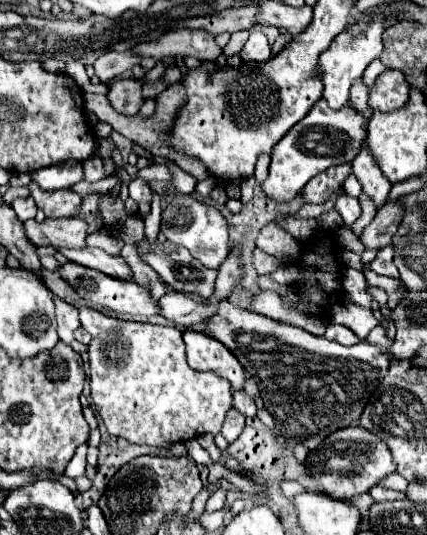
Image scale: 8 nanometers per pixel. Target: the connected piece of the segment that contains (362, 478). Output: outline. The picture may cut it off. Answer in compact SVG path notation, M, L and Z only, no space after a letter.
M357 425L331 433L321 447L311 451L307 457L307 473L311 473L331 497L345 501L353 495L367 493L381 479L395 473L395 461L391 459L391 451L379 439L379 435Z

